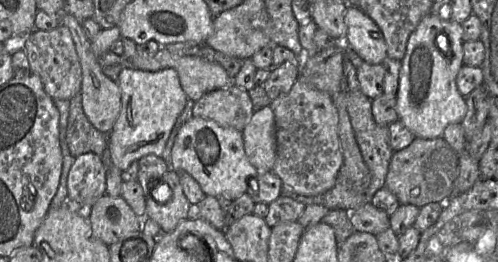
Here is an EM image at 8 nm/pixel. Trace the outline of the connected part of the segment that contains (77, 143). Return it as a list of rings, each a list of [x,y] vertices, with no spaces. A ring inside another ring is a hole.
[[[80,92],[70,99],[66,141],[73,157],[88,152],[102,157],[103,150],[107,147],[106,135],[90,123],[83,111]]]

